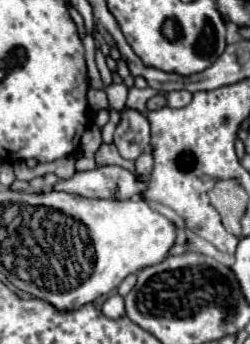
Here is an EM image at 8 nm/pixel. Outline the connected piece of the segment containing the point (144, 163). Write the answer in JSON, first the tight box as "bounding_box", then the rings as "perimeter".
{"bounding_box":[136,153,154,179],"perimeter":[[[142,153],[142,155],[136,159],[136,173],[138,173],[140,177],[148,179],[148,175],[150,175],[150,171],[152,171],[152,163],[154,163],[152,155],[150,155],[150,153]]]}

